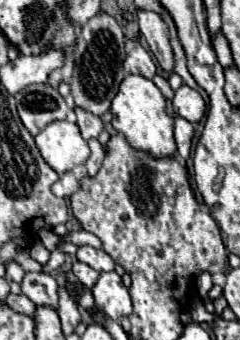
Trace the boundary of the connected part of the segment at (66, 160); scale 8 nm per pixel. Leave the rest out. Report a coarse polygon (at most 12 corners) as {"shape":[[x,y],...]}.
{"shape":[[68,120],[36,136],[46,164],[58,174],[84,164],[88,142]]}

